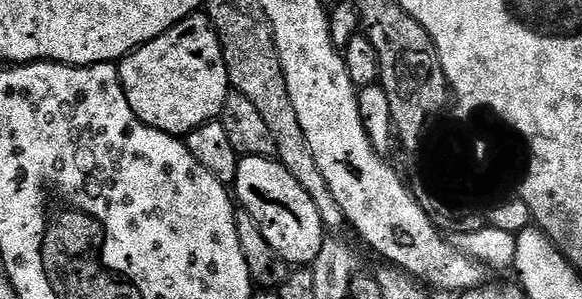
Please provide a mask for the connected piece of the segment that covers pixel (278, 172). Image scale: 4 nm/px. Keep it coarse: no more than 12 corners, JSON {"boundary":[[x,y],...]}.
{"boundary":[[269,155],[237,162],[235,197],[263,239],[309,267],[319,207]]}

